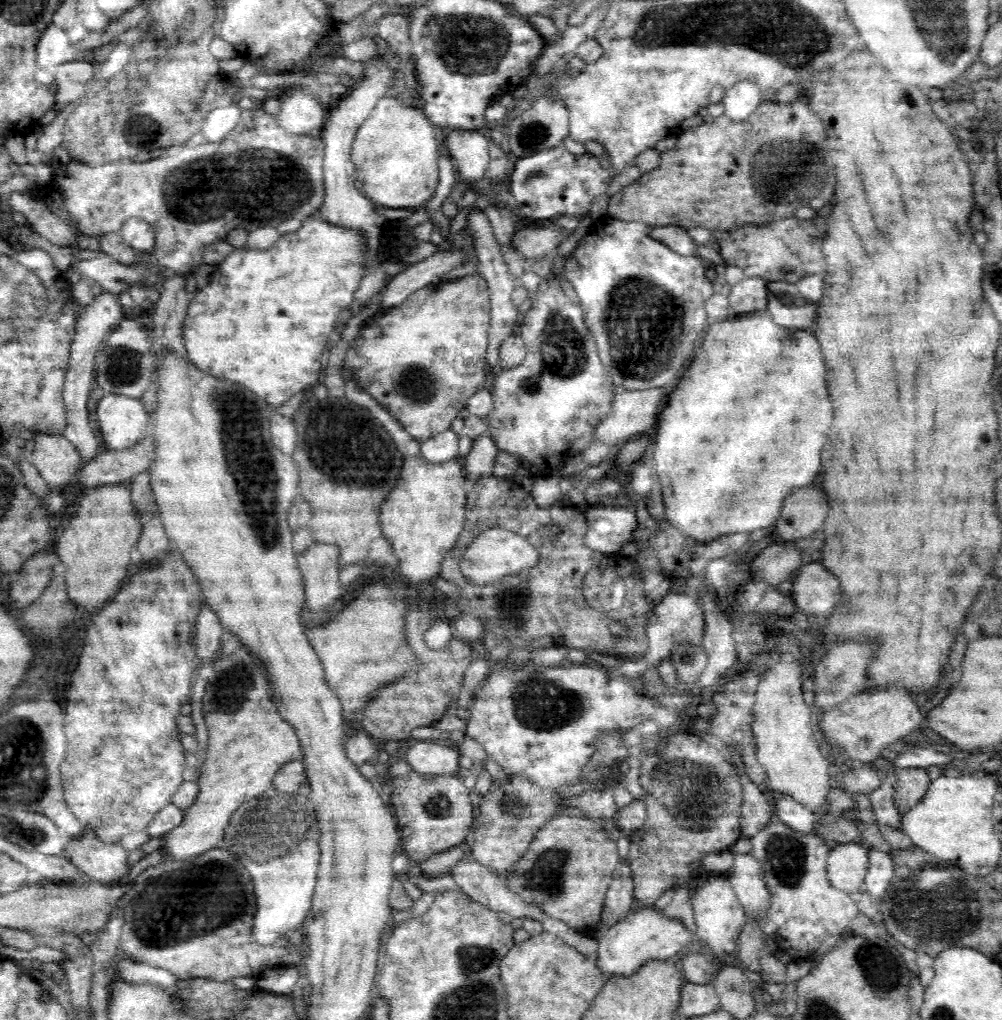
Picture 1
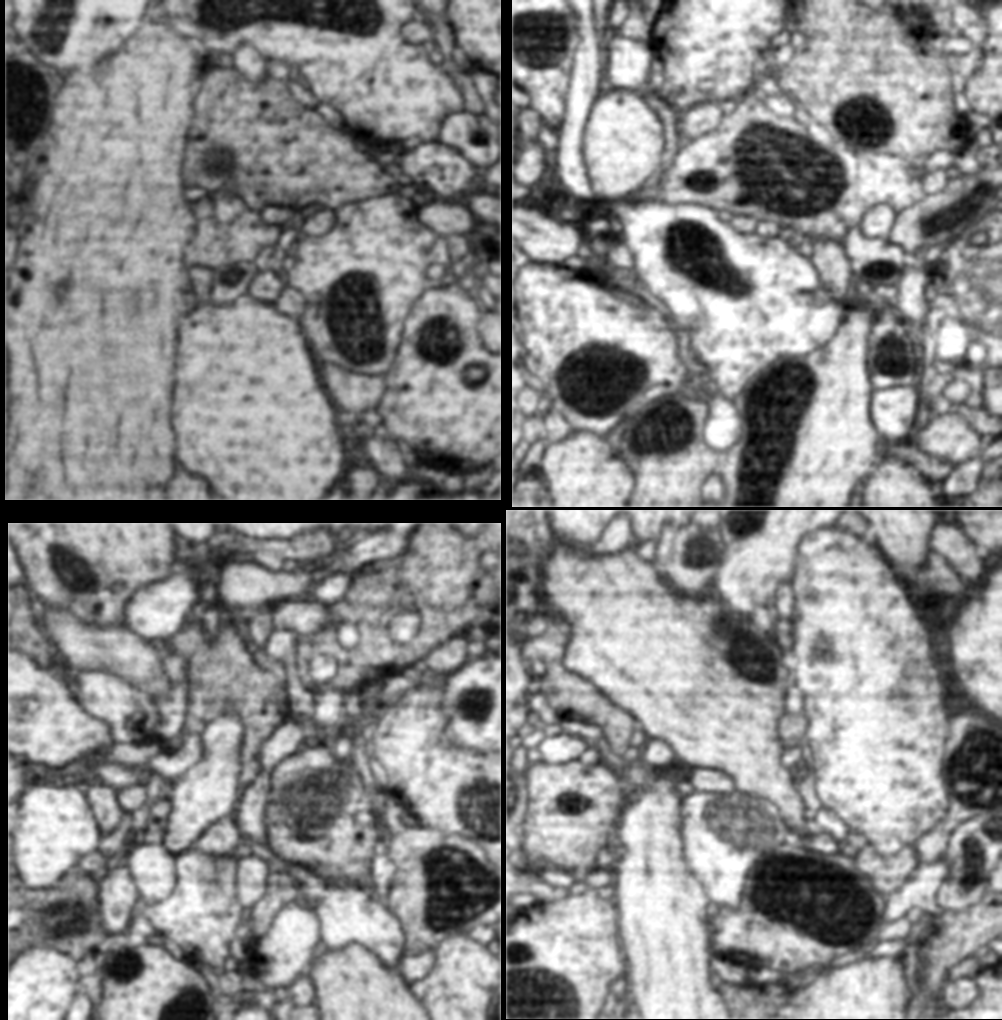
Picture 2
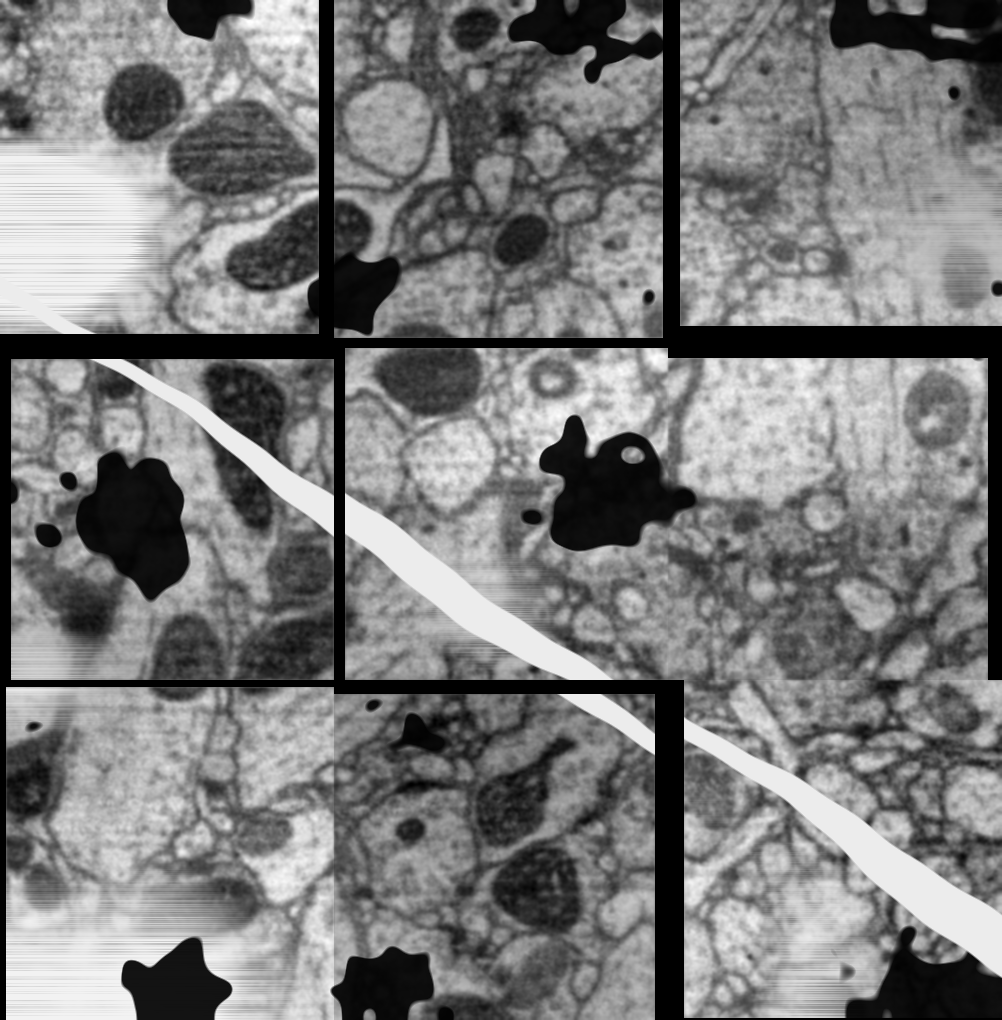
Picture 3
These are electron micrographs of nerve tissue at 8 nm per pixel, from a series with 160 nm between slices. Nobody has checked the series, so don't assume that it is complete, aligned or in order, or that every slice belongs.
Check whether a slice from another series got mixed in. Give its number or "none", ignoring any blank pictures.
none

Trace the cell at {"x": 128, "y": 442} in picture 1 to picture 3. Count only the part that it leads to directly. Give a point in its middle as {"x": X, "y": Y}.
{"x": 122, "y": 430}

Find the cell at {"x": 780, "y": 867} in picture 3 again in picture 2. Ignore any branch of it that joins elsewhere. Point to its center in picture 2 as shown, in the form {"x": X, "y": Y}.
{"x": 251, "y": 875}

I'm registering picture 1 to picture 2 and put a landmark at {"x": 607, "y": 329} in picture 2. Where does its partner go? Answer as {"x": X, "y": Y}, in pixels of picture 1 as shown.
{"x": 404, "y": 333}

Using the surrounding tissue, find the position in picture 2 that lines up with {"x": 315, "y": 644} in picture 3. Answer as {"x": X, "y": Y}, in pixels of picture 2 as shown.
{"x": 692, "y": 610}

